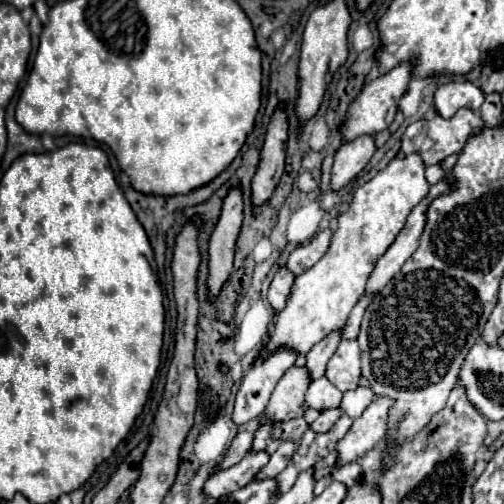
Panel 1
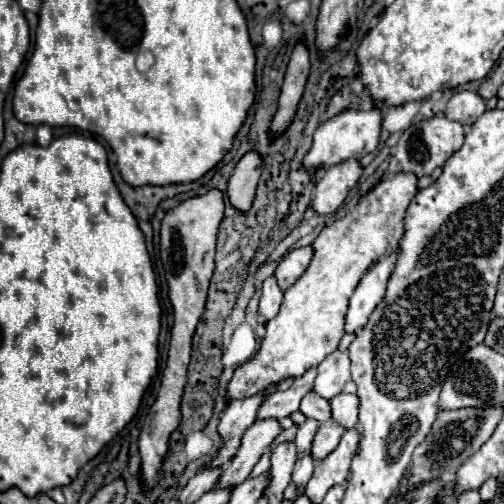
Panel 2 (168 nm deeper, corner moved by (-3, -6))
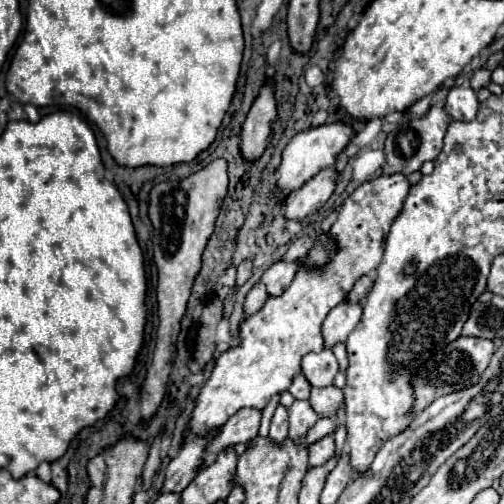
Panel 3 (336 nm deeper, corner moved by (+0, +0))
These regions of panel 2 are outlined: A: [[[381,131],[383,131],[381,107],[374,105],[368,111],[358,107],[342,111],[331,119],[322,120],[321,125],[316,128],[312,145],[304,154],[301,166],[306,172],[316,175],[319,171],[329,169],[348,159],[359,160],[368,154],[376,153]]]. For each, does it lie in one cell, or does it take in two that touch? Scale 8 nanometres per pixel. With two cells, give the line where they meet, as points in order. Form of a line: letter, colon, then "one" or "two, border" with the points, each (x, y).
A: one

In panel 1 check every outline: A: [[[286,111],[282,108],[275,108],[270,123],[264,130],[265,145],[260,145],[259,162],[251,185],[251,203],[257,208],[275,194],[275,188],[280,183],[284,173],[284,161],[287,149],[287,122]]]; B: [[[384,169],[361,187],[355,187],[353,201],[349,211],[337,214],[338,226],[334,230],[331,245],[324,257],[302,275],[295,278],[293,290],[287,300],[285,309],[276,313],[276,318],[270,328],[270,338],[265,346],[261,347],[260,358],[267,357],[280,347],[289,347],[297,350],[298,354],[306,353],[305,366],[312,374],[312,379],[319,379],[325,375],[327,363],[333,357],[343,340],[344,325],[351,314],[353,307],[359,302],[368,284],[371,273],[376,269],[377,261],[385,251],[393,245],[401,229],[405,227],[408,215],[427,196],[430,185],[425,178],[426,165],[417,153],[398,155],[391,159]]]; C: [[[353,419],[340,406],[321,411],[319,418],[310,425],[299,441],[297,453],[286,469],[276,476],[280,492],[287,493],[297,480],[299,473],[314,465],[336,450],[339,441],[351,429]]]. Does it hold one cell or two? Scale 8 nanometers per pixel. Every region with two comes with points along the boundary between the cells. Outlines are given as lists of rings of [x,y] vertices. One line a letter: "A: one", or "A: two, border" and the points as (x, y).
A: one
B: two, border (343, 328), (333, 329), (321, 338), (307, 353)
C: two, border (344, 414), (324, 432), (318, 432), (310, 428)

